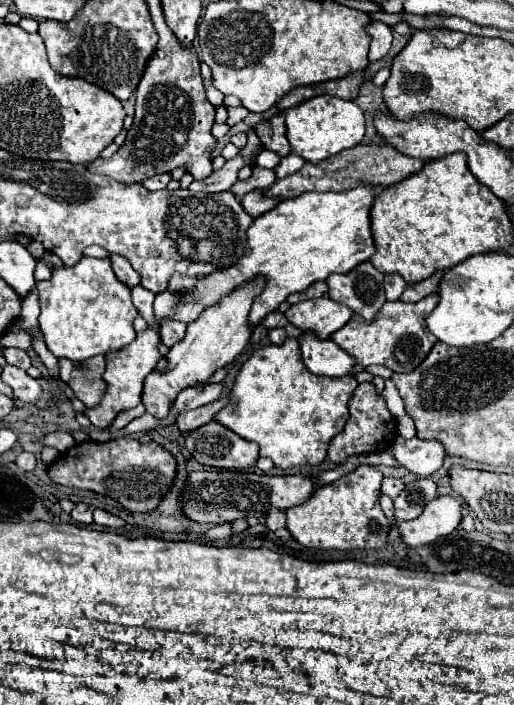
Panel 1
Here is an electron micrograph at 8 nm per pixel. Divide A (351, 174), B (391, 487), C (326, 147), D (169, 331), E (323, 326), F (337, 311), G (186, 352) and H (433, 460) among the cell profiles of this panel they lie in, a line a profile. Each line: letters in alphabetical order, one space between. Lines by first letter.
A
B
C
D
E F
G
H

